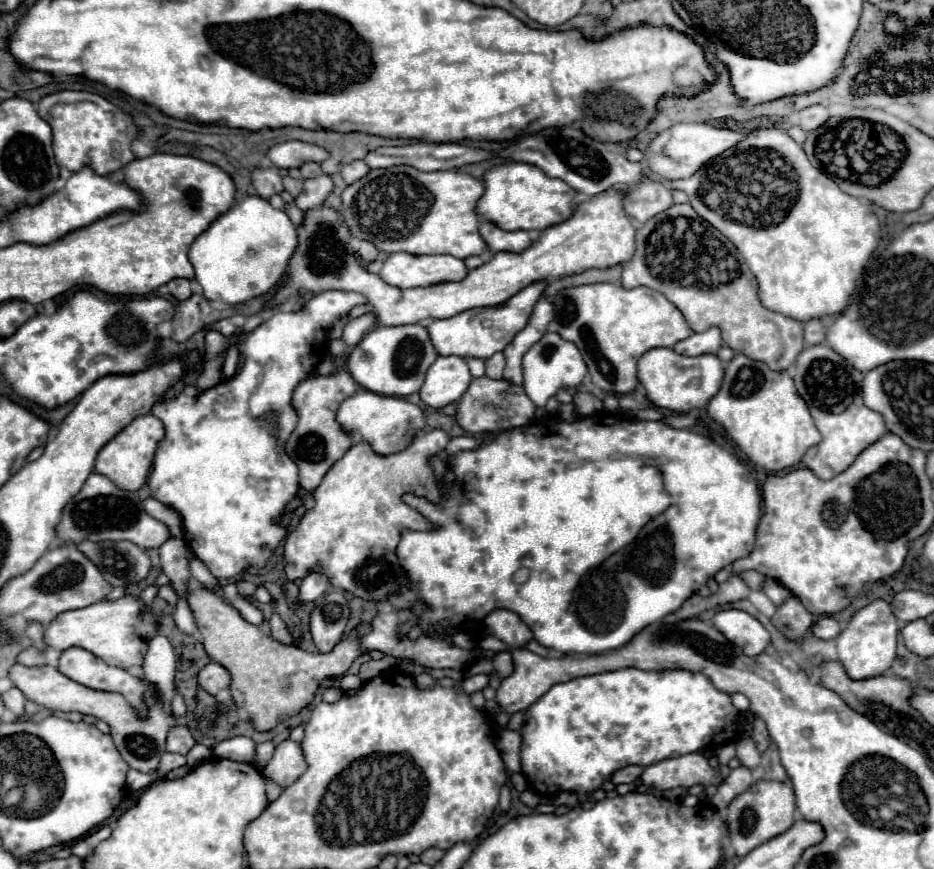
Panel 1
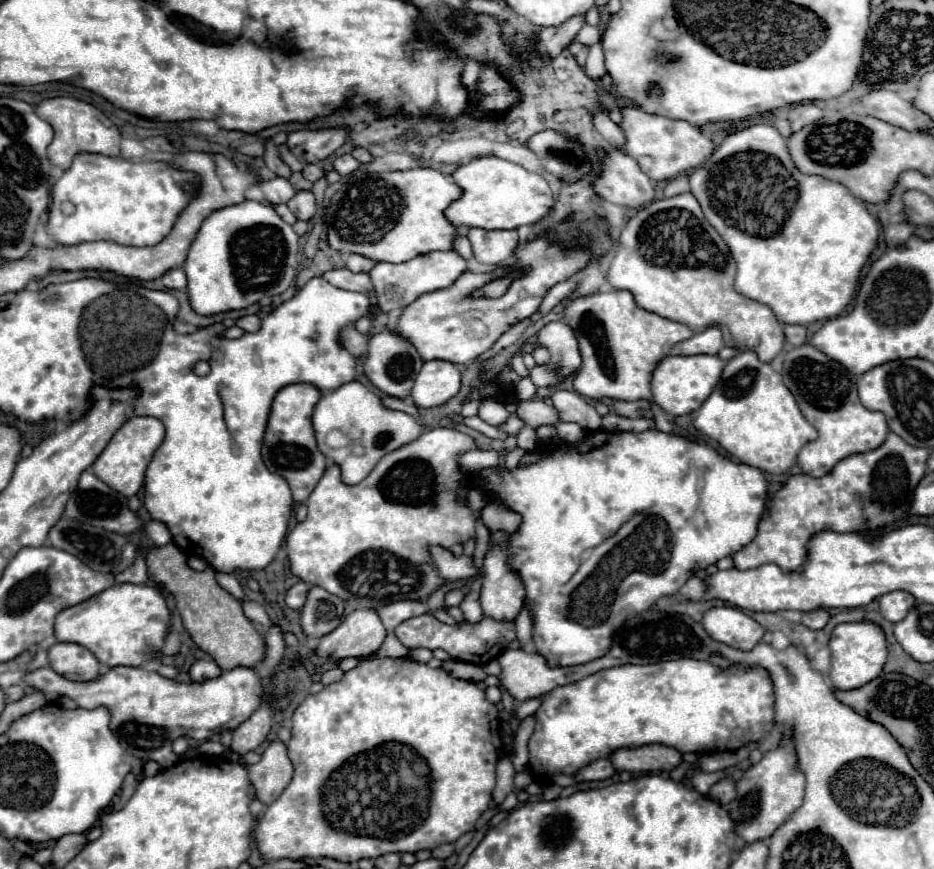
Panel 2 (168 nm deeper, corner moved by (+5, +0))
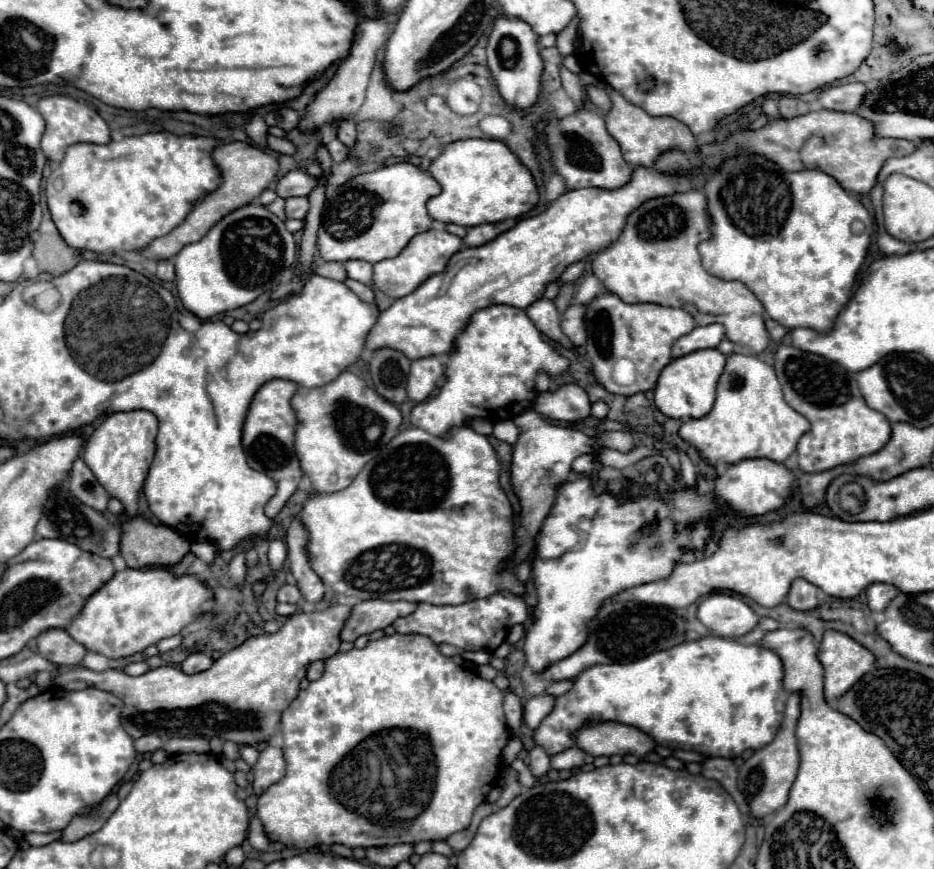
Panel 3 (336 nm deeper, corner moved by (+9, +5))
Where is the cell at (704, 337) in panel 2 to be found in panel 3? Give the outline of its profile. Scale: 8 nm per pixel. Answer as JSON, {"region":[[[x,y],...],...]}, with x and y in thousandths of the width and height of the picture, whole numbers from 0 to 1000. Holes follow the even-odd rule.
{"region":[[[763,372],[763,374],[755,374],[755,376],[744,376],[740,383],[731,386],[729,390],[723,392],[721,397],[721,411],[729,411],[748,402],[759,402],[759,399],[768,399],[770,392],[774,390],[774,374]]]}

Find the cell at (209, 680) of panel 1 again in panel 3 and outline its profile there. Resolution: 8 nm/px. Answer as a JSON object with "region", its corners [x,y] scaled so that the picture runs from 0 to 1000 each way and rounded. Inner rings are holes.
{"region":[[[204,751],[204,754],[194,763],[194,770],[196,770],[196,774],[207,777],[207,774],[222,772],[226,765],[228,765],[226,754],[222,754],[222,751]]]}

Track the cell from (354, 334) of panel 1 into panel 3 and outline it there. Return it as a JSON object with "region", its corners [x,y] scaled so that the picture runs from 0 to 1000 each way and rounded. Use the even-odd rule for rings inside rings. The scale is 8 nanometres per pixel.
{"region":[[[459,264],[457,268],[449,268],[440,275],[440,280],[425,296],[410,298],[399,305],[399,330],[419,344],[434,342],[434,339],[442,337],[461,316],[472,314],[479,307],[481,298],[494,287],[496,287],[496,277],[489,270],[483,270],[479,266]]]}

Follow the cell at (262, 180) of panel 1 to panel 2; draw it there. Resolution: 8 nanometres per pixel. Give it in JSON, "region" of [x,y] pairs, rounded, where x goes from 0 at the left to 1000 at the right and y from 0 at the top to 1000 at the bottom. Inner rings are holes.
{"region":[[[292,205],[292,207],[279,209],[277,214],[279,214],[284,228],[286,228],[290,235],[309,232],[309,230],[316,226],[316,221],[318,221],[307,205]]]}

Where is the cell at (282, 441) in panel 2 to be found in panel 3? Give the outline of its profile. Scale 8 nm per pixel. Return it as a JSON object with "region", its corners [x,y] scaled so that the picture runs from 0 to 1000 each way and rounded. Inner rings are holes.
{"region":[[[305,436],[286,438],[286,443],[282,443],[273,452],[264,482],[262,482],[262,491],[260,491],[260,517],[262,517],[267,535],[273,542],[282,542],[297,556],[297,567],[288,574],[286,583],[284,583],[284,590],[290,597],[297,595],[297,590],[303,586],[307,574],[318,565],[318,560],[327,547],[322,540],[320,524],[316,519],[318,478],[312,466],[312,459],[318,452],[318,448],[320,445],[314,438],[305,438]]]}

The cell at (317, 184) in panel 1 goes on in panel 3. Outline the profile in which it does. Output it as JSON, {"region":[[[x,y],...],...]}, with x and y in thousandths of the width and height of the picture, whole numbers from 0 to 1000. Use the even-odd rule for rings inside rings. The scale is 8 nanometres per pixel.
{"region":[[[312,227],[305,231],[305,245],[309,252],[327,252],[329,243],[331,243],[329,227]]]}

